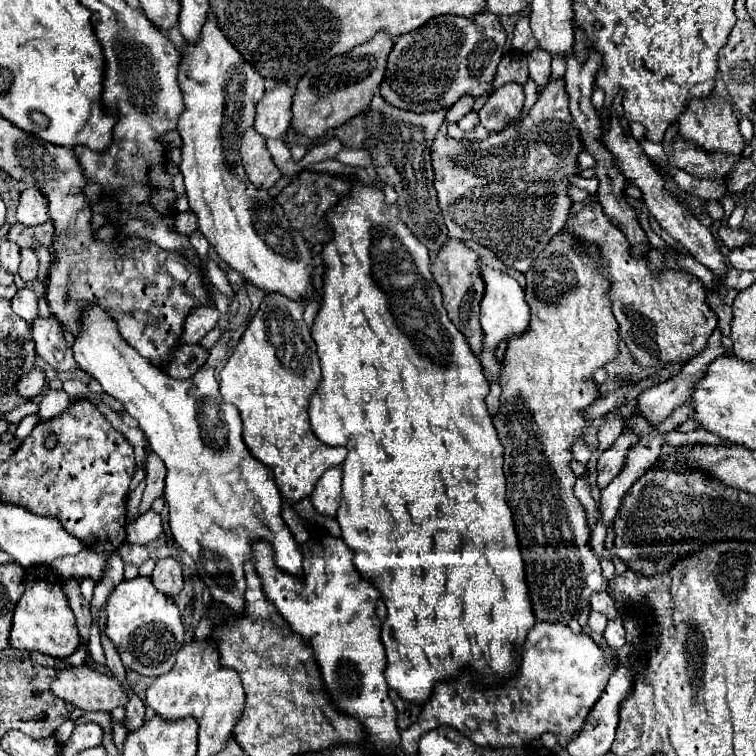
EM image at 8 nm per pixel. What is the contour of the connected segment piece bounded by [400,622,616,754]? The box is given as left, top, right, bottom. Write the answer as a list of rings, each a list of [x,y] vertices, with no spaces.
[[[538,622],[528,632],[522,666],[518,670],[520,674],[516,678],[506,686],[494,686],[488,690],[476,688],[466,674],[460,676],[458,682],[438,684],[432,698],[422,706],[418,720],[408,728],[408,732],[400,734],[404,742],[402,748],[416,754],[420,736],[444,724],[456,728],[480,746],[524,746],[534,738],[540,738],[544,732],[552,732],[560,746],[566,748],[568,742],[580,734],[590,708],[594,708],[614,670],[616,666],[606,662],[604,652],[588,634],[574,634],[564,624]]]

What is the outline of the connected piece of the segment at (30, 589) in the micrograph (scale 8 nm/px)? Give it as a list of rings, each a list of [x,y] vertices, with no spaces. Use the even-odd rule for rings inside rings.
[[[48,574],[44,576],[44,580],[34,580],[32,584],[26,586],[26,592],[22,594],[16,610],[14,610],[14,620],[12,620],[12,632],[10,632],[10,646],[16,650],[28,650],[28,652],[42,652],[54,658],[68,658],[76,652],[76,648],[80,646],[80,636],[78,636],[78,628],[76,628],[76,618],[68,606],[68,598],[62,592],[62,586],[58,580],[46,580],[50,578]]]

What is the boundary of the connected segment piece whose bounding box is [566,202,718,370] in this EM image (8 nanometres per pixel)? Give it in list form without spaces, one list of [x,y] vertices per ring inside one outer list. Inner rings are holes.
[[[586,202],[586,208],[570,216],[566,228],[586,244],[600,246],[600,258],[604,258],[604,266],[608,266],[604,270],[614,278],[614,286],[610,288],[612,312],[620,324],[620,336],[638,366],[662,370],[668,364],[684,364],[706,348],[710,334],[718,326],[718,318],[714,310],[708,308],[704,286],[698,278],[668,268],[660,274],[652,274],[646,266],[646,256],[640,260],[630,256],[626,236],[610,224],[598,202]]]

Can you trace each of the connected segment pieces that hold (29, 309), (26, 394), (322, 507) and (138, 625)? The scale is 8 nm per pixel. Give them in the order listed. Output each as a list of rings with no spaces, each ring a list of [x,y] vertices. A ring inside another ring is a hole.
[[[20,288],[10,302],[12,302],[12,310],[28,324],[32,324],[38,318],[38,298],[32,288]]]
[[[34,368],[32,372],[28,372],[20,384],[16,384],[16,394],[22,396],[22,398],[34,398],[38,396],[46,386],[46,378],[44,378],[44,372]]]
[[[330,468],[316,484],[310,500],[320,514],[334,518],[340,504],[340,494],[342,494],[342,470]]]
[[[148,576],[122,580],[106,602],[106,634],[120,650],[124,668],[140,676],[158,678],[176,662],[176,654],[184,644],[184,624],[176,602],[154,588]]]

